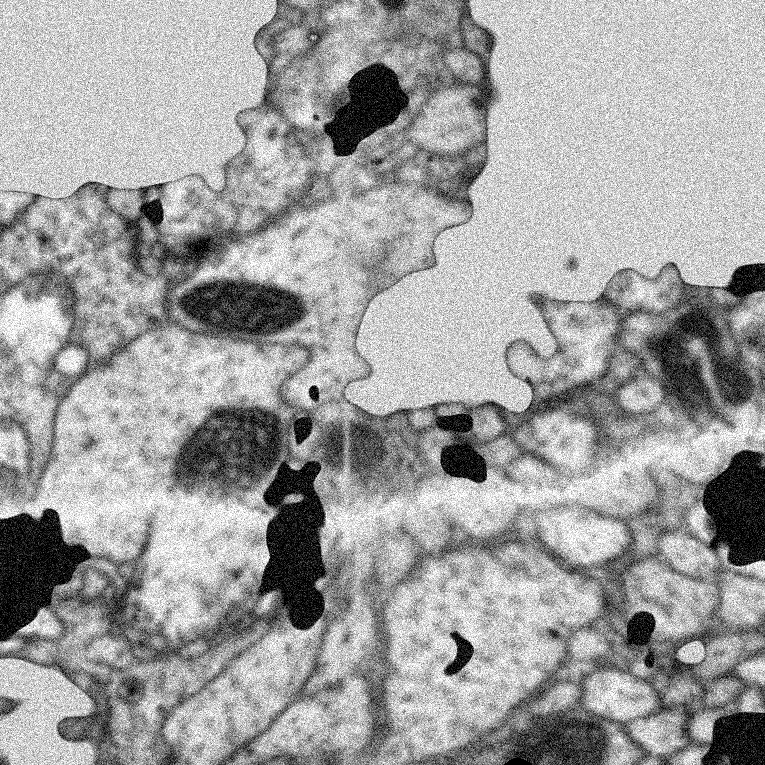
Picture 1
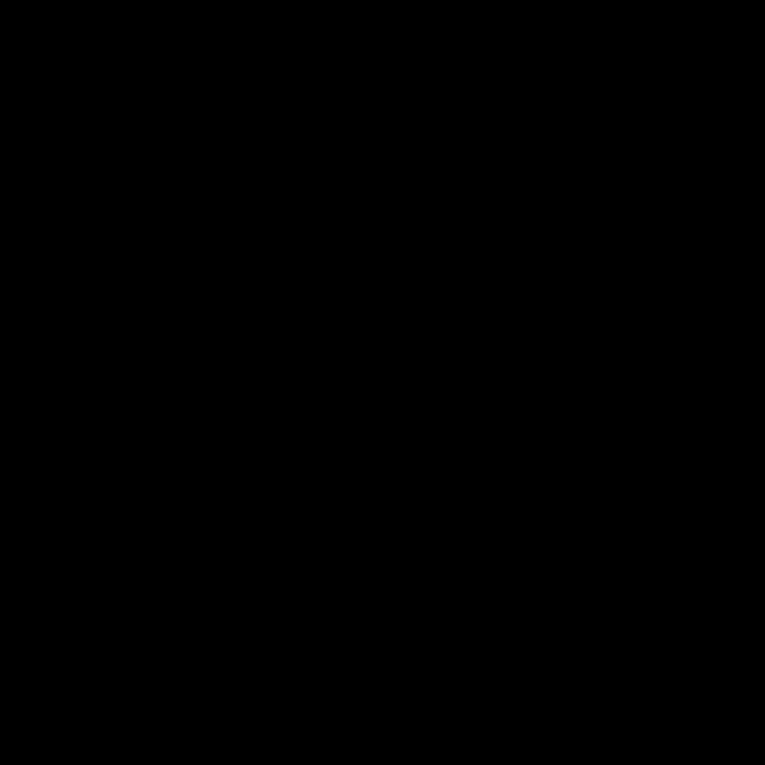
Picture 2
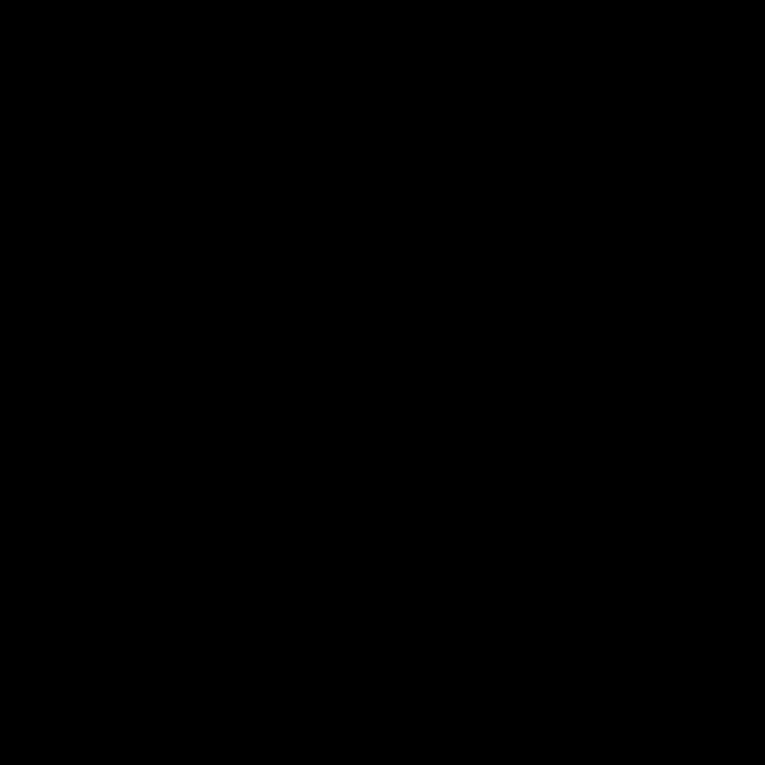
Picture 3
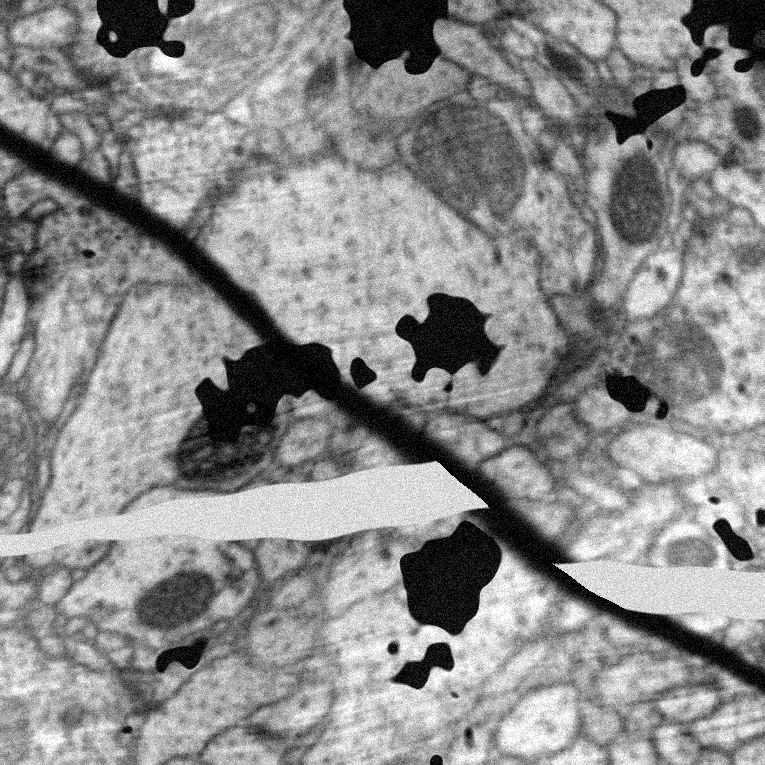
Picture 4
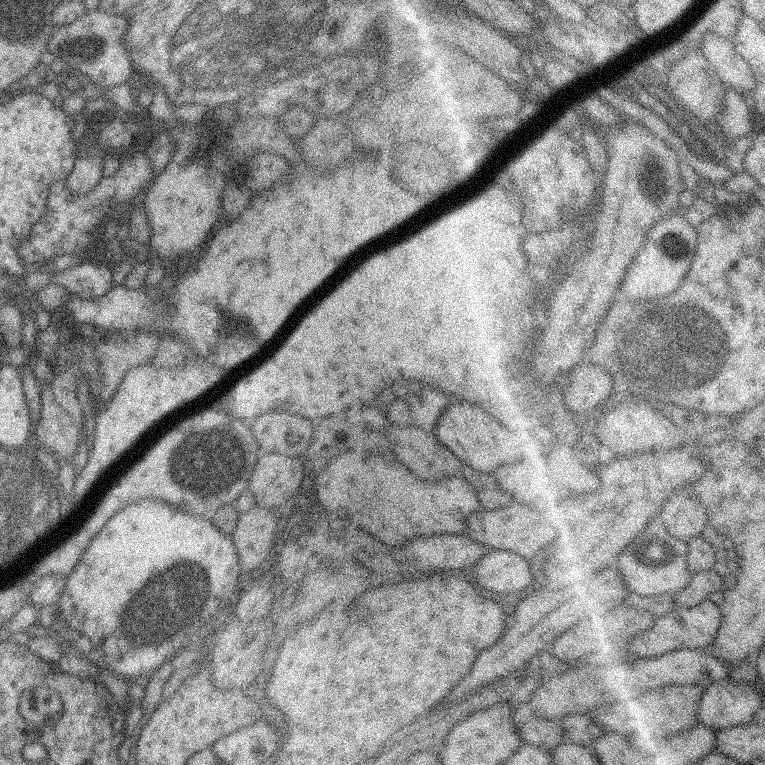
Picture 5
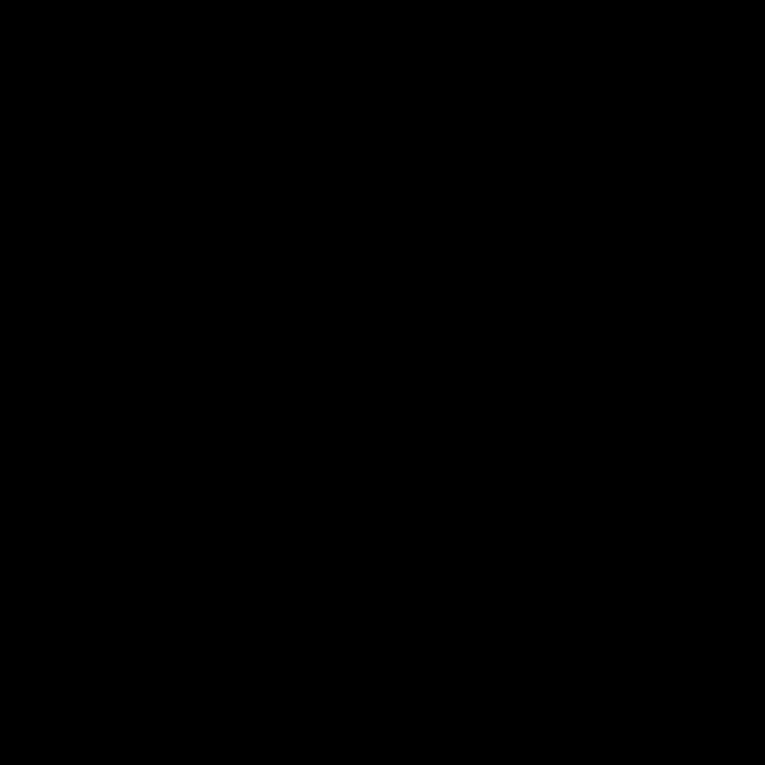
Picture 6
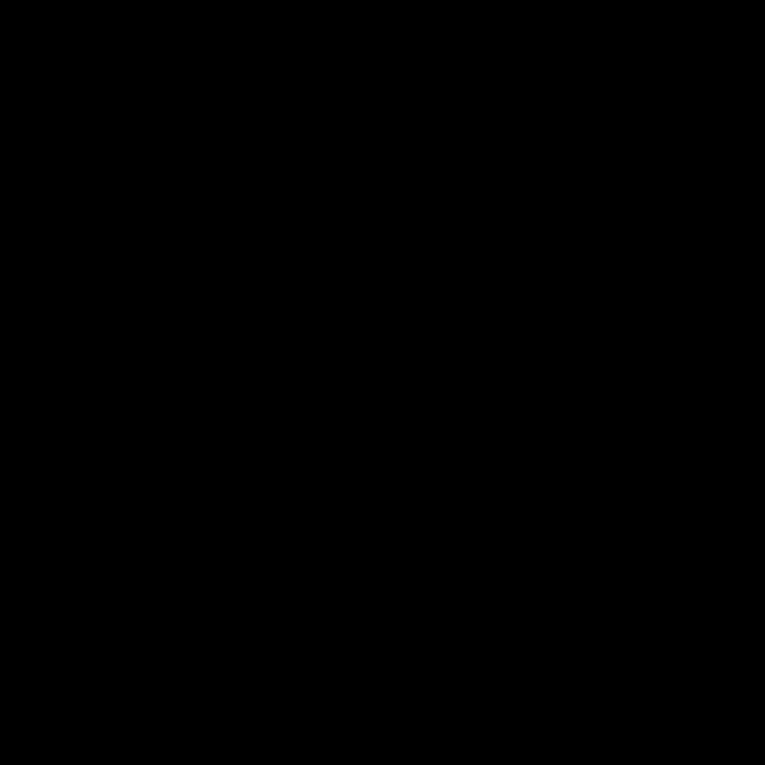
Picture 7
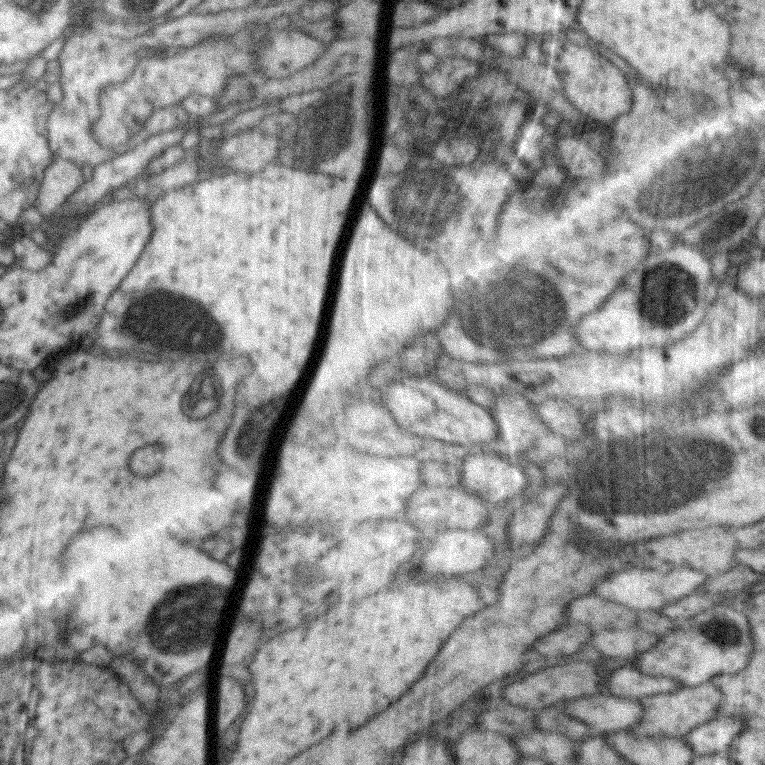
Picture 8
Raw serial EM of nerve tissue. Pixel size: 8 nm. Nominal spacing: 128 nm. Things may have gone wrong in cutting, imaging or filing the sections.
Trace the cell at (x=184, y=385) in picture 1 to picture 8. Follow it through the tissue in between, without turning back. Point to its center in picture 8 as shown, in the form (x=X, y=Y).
(x=67, y=469)

